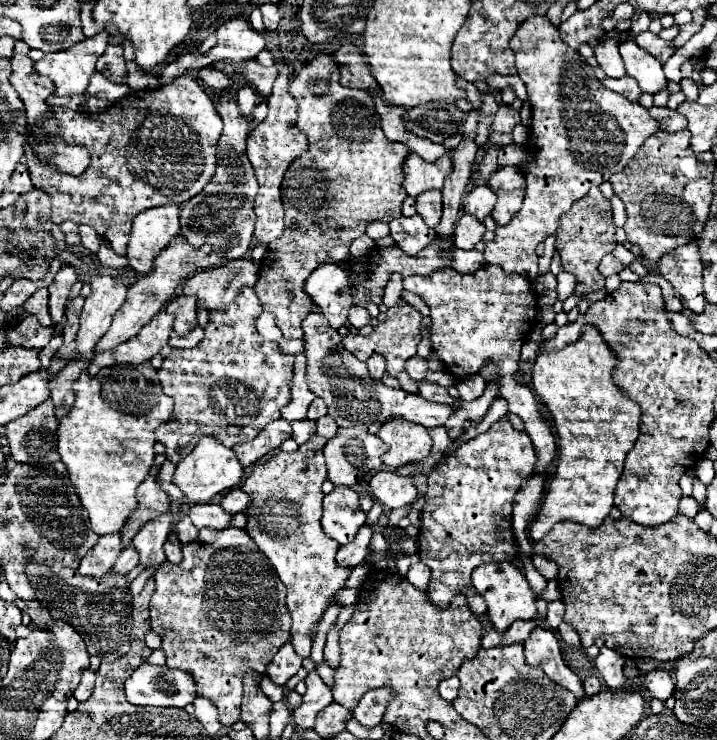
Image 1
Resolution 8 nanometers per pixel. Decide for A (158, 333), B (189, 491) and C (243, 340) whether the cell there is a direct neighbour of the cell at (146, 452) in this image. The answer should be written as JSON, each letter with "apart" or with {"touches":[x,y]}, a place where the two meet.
{"A":{"touches":[109,366]},"B":"apart","C":{"touches":[162,389]}}

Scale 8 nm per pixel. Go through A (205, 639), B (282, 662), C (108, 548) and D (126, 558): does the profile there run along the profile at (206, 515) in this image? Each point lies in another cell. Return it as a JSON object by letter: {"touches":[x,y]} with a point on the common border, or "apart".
{"A":{"touches":[213,529]},"B":"apart","C":"apart","D":"apart"}

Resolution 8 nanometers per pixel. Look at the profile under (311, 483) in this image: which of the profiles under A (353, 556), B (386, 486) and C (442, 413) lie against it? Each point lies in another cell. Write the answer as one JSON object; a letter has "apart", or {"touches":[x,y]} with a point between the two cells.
{"A":{"touches":[338,562]},"B":"apart","C":{"touches":[332,418]}}

